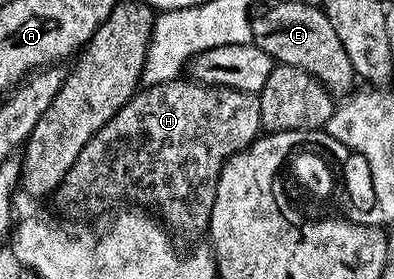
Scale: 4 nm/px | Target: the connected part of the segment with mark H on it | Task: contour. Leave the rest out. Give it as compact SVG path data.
M187 77L152 83L136 90L131 100L77 153L73 169L65 173L57 199L75 207L103 211L114 203L138 205L150 209L165 224L172 236L199 239L208 234L213 205L217 201L217 181L229 157L244 151L261 134L261 105L253 91L238 91L228 87L206 87Z

